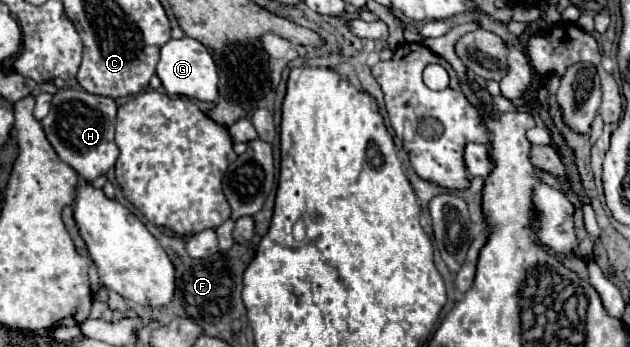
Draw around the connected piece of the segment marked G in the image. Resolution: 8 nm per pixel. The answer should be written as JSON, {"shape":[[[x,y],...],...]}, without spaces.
{"shape":[[[188,36],[180,40],[168,40],[162,46],[160,62],[156,66],[156,74],[162,80],[162,86],[166,88],[166,94],[170,96],[188,96],[202,102],[218,102],[218,72],[212,56],[208,54],[206,46],[198,40],[192,40]]]}

